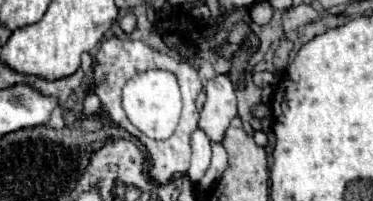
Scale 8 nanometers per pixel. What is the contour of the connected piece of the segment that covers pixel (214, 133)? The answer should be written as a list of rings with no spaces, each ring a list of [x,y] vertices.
[[[218,74],[206,84],[206,104],[198,126],[210,140],[222,142],[230,120],[236,116],[236,92],[228,74]]]

